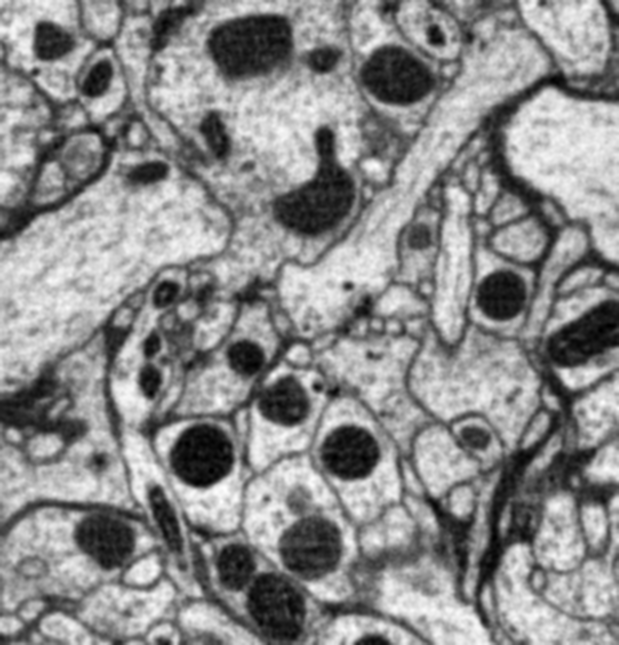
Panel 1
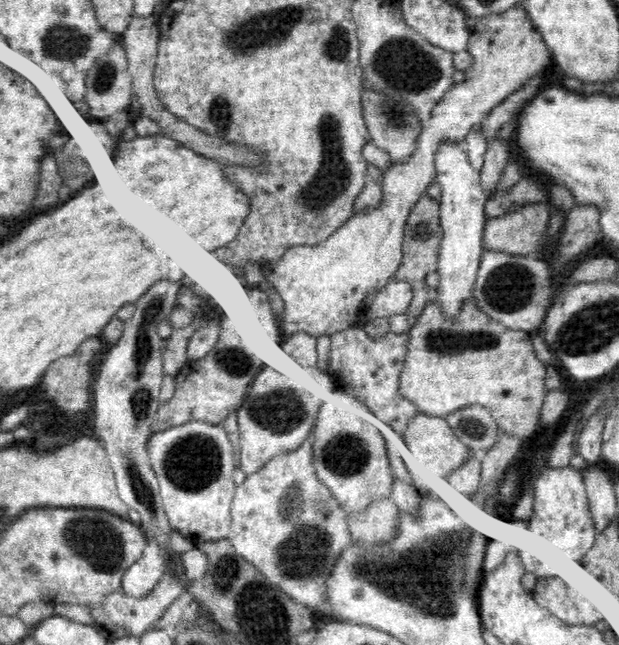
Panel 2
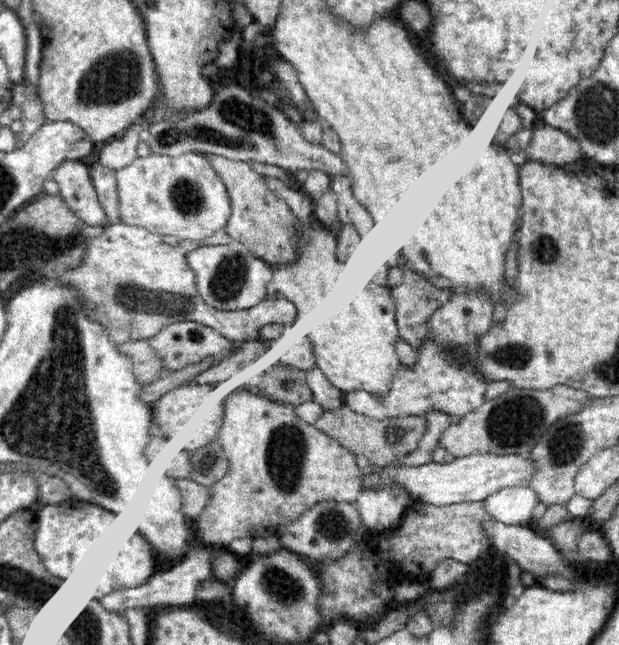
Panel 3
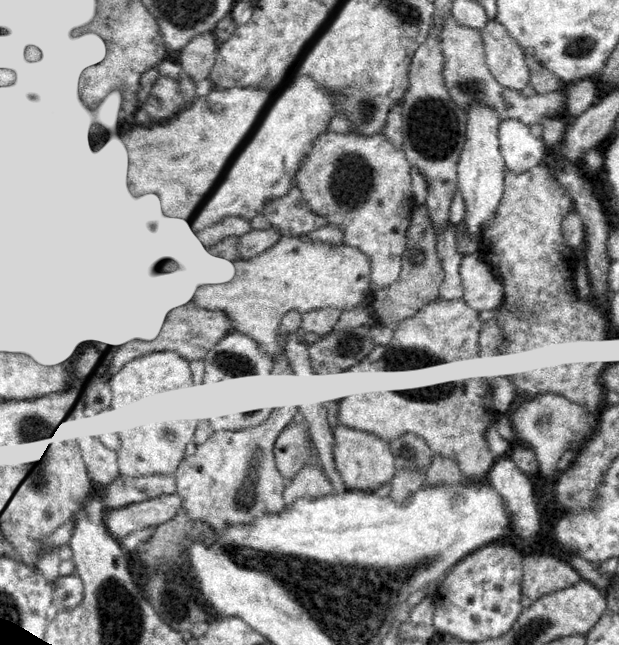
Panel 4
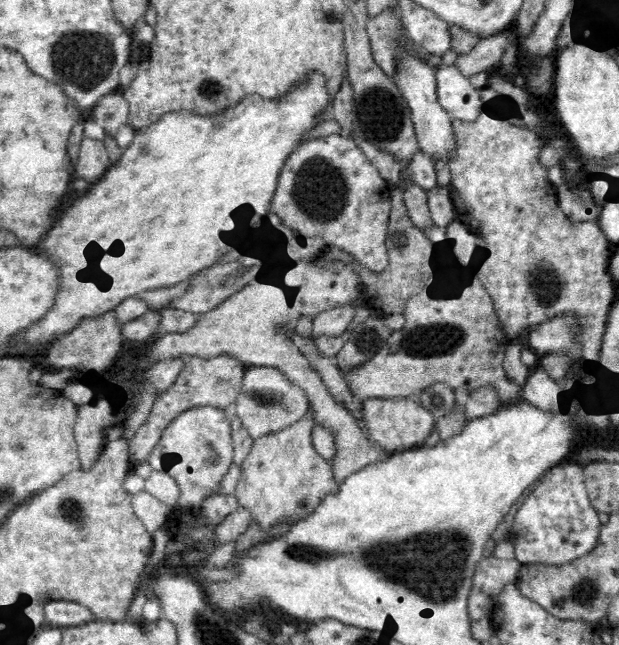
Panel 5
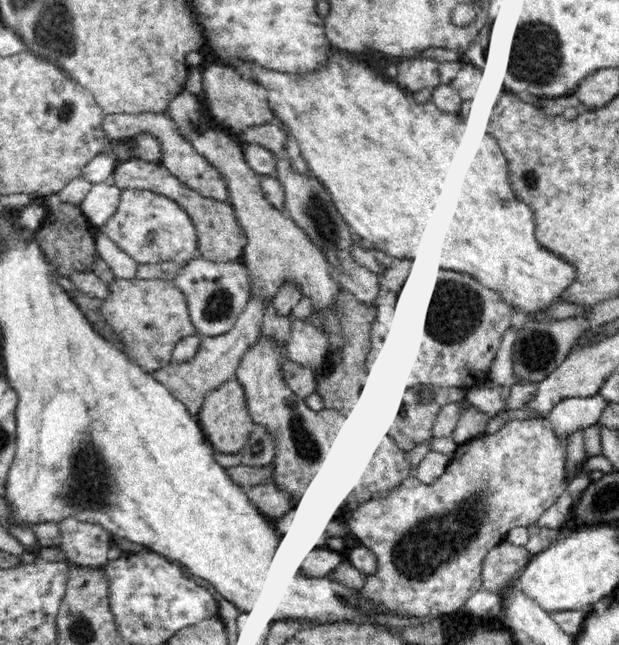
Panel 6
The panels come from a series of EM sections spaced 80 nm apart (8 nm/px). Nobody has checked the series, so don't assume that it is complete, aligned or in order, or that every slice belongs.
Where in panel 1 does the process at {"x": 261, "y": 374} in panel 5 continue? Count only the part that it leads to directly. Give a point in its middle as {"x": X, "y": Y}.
{"x": 283, "y": 420}

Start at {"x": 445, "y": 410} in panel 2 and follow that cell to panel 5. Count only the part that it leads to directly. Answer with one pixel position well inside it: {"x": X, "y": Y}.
{"x": 451, "y": 335}

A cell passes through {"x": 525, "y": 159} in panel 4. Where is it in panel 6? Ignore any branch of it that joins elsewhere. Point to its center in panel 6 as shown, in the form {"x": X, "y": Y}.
{"x": 565, "y": 417}

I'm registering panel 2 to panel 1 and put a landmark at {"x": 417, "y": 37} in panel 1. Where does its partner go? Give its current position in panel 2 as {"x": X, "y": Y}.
{"x": 423, "y": 31}

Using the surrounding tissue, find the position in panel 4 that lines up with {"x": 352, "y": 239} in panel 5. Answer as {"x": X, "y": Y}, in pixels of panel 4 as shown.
{"x": 367, "y": 241}

